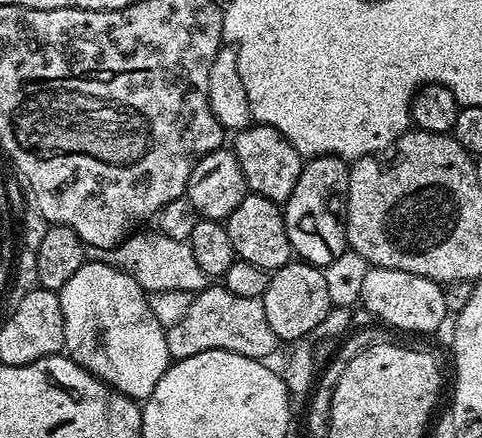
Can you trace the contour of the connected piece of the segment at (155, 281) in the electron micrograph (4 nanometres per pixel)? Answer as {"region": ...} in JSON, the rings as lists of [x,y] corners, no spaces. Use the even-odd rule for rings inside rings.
{"region":[[[132,234],[118,247],[104,251],[97,246],[86,246],[86,262],[107,263],[133,275],[140,287],[148,294],[181,291],[198,293],[210,286],[211,279],[193,258],[190,242],[162,240],[163,251],[154,241],[143,235]]]}

